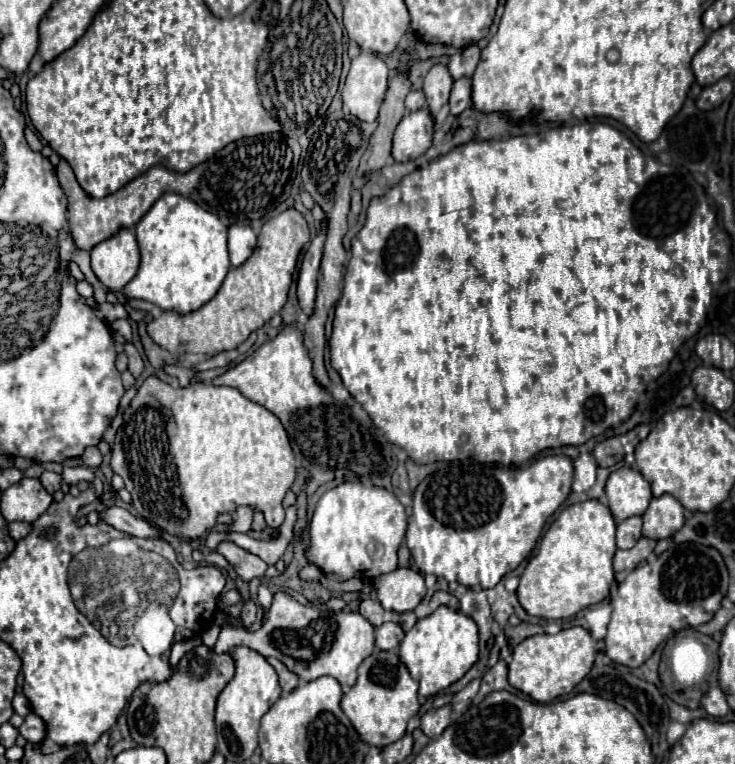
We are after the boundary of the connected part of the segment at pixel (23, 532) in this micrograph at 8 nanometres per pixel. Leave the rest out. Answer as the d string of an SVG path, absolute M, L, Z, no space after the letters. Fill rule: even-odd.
M15 521L15 523L9 523L9 533L11 533L11 537L13 537L15 541L27 537L27 535L31 533L31 529L33 529L31 523L17 523L17 521Z

